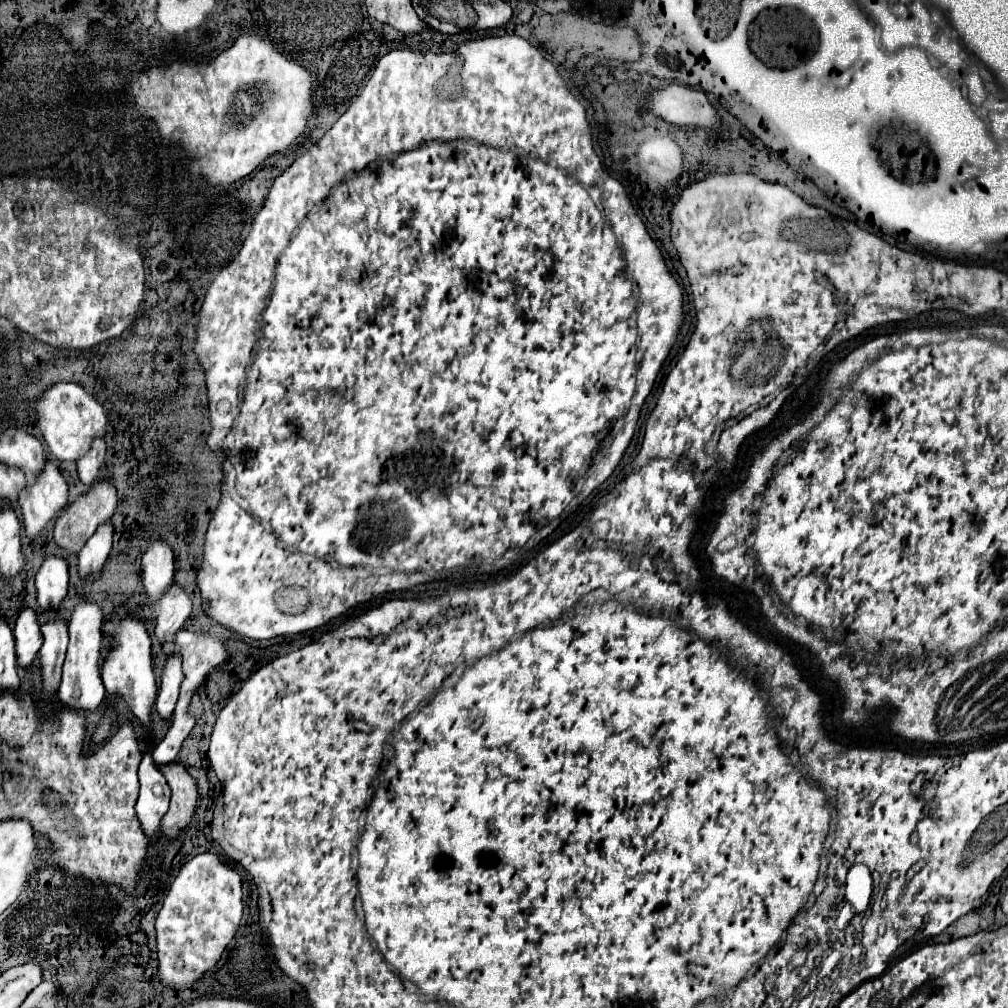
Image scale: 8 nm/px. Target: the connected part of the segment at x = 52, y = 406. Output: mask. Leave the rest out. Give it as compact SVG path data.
M66 382L54 384L38 400L36 414L38 414L38 424L44 434L44 440L50 448L50 452L58 460L76 462L90 450L90 446L96 438L106 438L108 416L106 416L102 404L96 400L96 396L88 394L78 384L66 384Z

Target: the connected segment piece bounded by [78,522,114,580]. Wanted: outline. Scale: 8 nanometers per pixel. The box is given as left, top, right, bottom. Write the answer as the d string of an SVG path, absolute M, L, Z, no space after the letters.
M106 522L106 526L98 526L94 536L78 554L78 574L82 580L94 576L96 572L102 572L112 548L112 534L114 534L112 522Z

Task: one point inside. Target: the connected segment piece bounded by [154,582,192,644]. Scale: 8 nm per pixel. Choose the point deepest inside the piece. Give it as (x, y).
(175, 606)

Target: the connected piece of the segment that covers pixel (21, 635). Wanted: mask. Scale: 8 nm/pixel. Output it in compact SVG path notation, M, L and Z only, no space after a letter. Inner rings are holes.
M24 608L20 612L14 626L14 638L16 638L16 660L22 668L26 668L36 660L42 646L42 632L34 610Z

